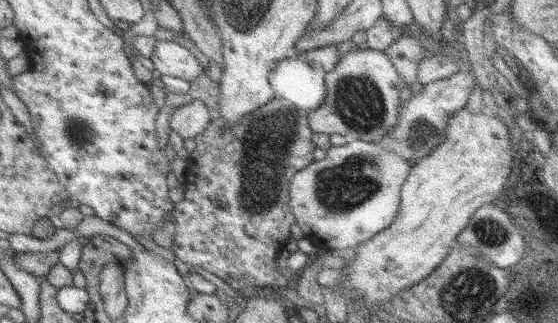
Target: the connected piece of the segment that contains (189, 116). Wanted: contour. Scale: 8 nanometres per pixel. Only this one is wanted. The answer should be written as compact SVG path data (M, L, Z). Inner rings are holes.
M191 100L170 113L168 129L179 135L184 142L185 139L193 139L200 135L210 120L206 105L202 101Z

